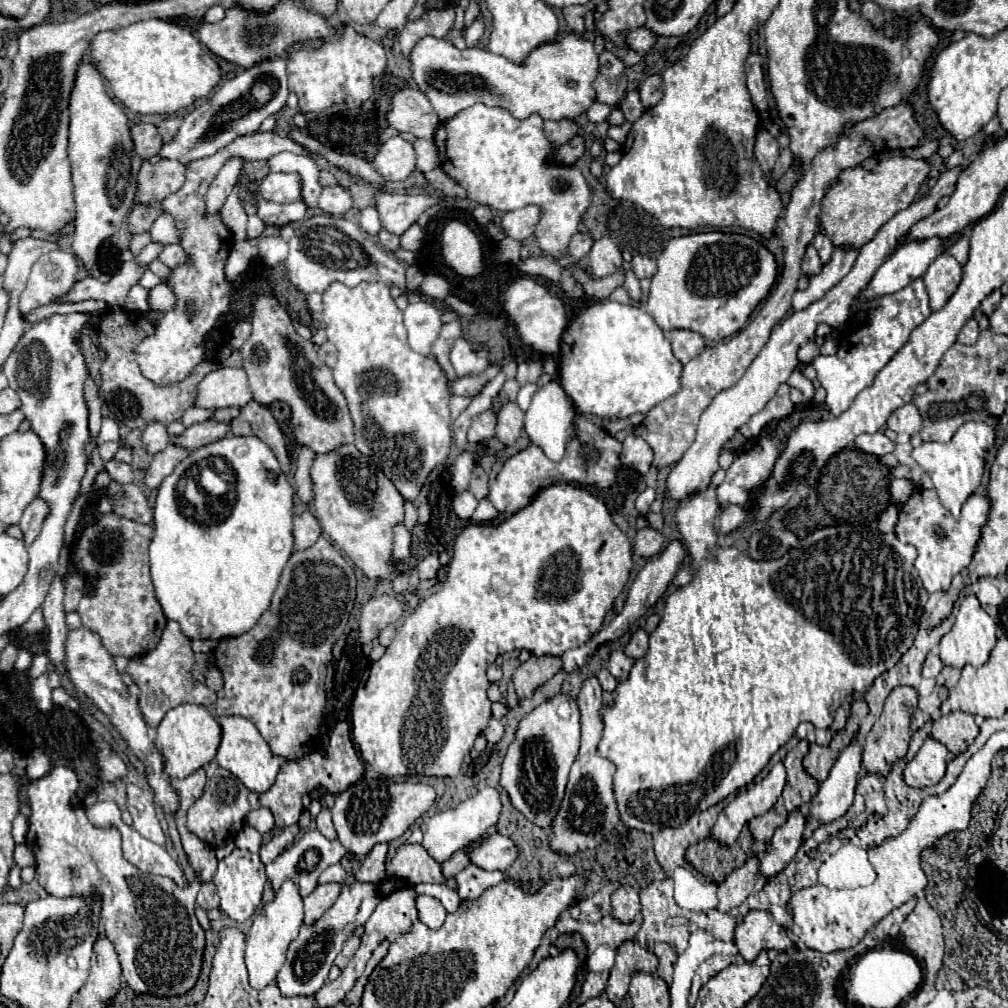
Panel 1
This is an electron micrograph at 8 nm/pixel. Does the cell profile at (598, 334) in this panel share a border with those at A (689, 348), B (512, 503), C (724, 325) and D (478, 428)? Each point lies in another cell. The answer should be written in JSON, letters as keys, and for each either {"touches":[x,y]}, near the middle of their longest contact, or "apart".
{"A":{"touches":[672,350]},"B":{"touches":[583,414]},"C":{"touches":[653,319]},"D":"apart"}

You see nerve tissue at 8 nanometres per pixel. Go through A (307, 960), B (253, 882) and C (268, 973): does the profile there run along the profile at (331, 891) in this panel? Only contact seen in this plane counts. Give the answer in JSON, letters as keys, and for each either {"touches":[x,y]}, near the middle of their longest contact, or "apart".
{"A":{"touches":[327,909]},"B":"apart","C":{"touches":[303,910]}}

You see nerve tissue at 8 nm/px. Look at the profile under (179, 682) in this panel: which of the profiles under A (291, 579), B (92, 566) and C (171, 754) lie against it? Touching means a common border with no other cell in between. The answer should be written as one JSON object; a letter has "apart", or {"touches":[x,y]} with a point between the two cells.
{"A":{"touches":[215,701]},"B":{"touches":[156,644]},"C":{"touches":[178,706]}}

